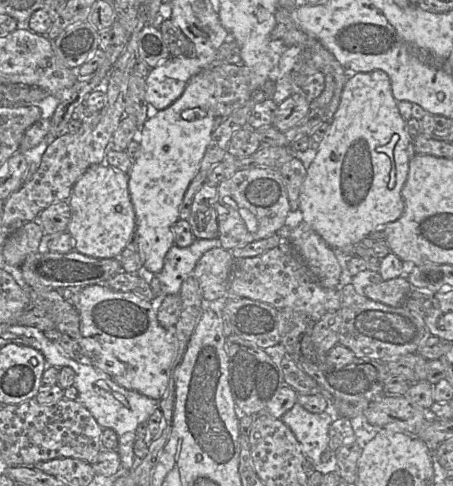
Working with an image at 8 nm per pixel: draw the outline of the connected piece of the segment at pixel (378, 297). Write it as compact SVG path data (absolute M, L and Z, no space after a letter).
M398 277L380 283L371 283L362 289L362 295L370 300L397 307L403 305L412 289L406 278Z

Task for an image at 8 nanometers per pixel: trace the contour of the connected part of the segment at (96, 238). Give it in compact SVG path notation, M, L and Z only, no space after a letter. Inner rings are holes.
M102 163L89 167L75 183L67 200L71 209L67 232L74 240L74 250L94 258L119 258L136 230L128 180L128 174Z

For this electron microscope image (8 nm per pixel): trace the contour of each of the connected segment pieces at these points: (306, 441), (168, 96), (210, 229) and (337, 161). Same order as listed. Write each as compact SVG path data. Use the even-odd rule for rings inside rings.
M298 402L281 417L300 443L303 454L315 465L321 463L321 455L329 448L328 431L334 419L330 410L314 414Z
M170 57L151 68L145 77L145 98L153 111L169 107L188 82L204 69L199 57Z
M205 182L196 192L186 221L196 239L219 238L217 185Z
M382 70L349 73L338 109L307 169L299 197L302 220L308 223L334 250L353 247L371 232L383 229L386 224L401 217L404 212L402 189L408 177L410 158L414 154L406 120L401 116L398 102L392 95L388 75ZM393 135L399 136L394 147L396 182L394 188L389 189L391 160L385 153L377 152L376 148L387 144Z

